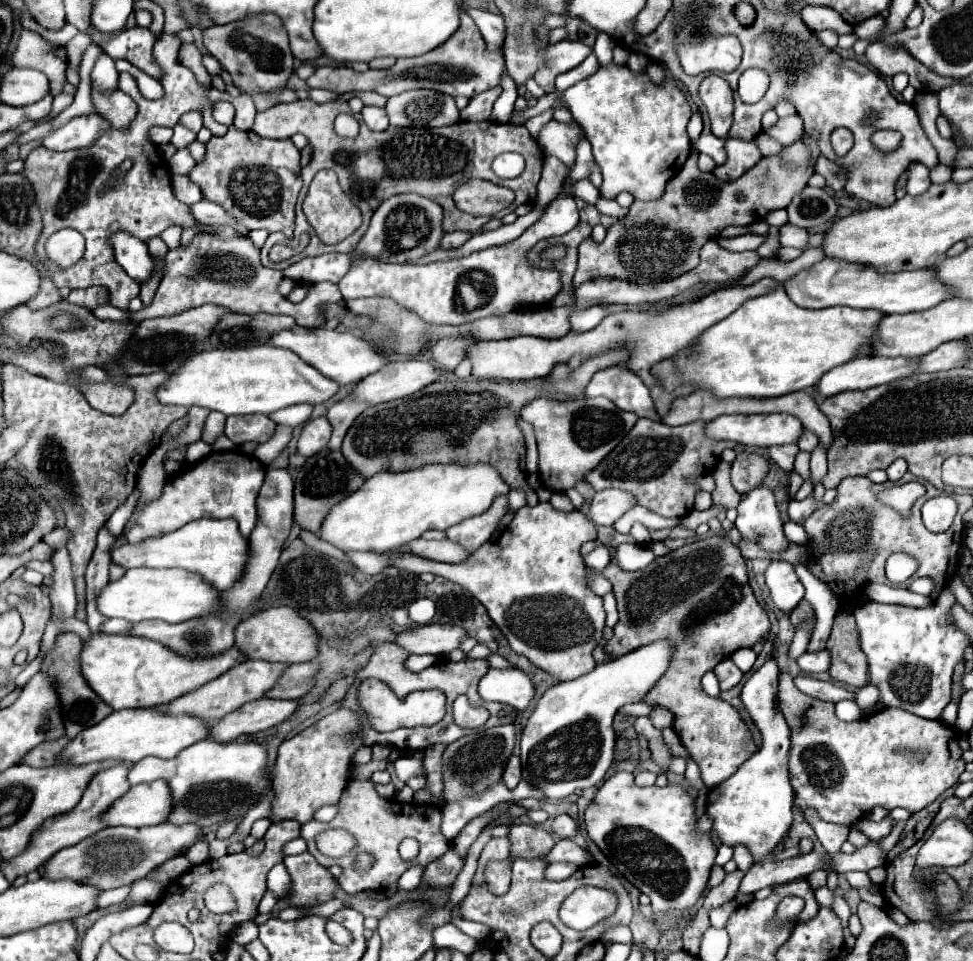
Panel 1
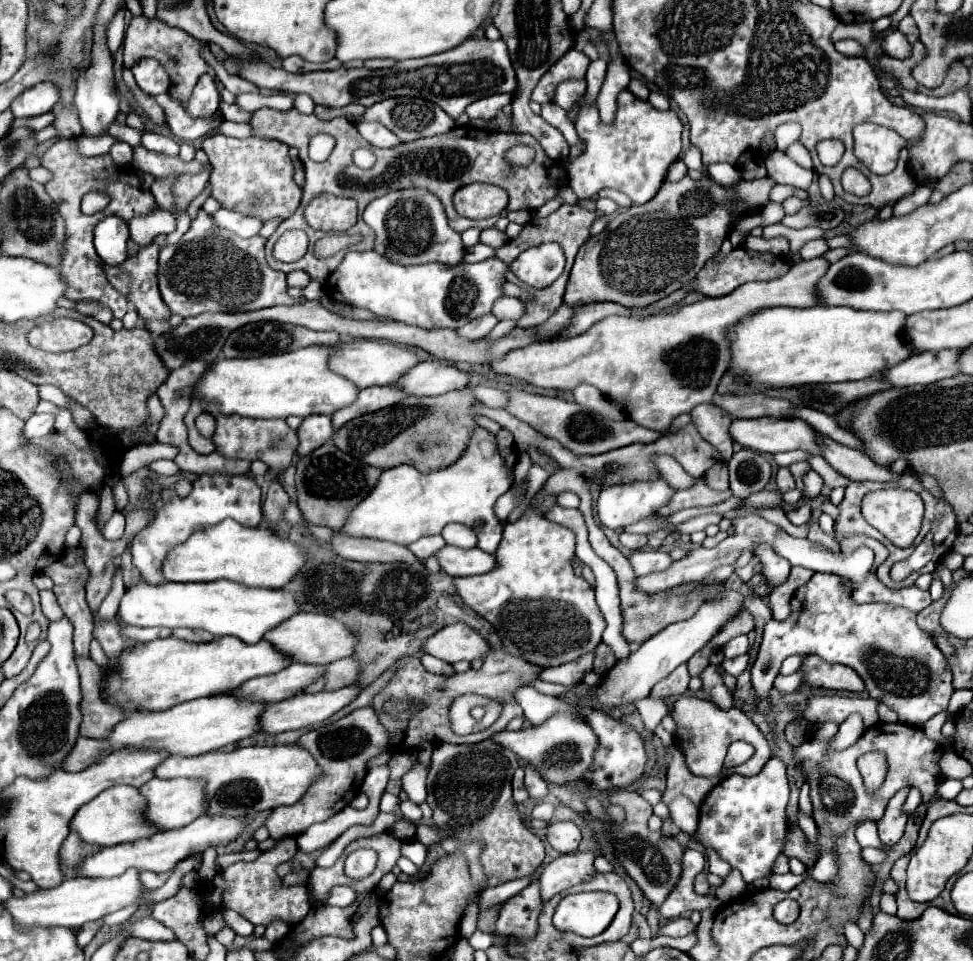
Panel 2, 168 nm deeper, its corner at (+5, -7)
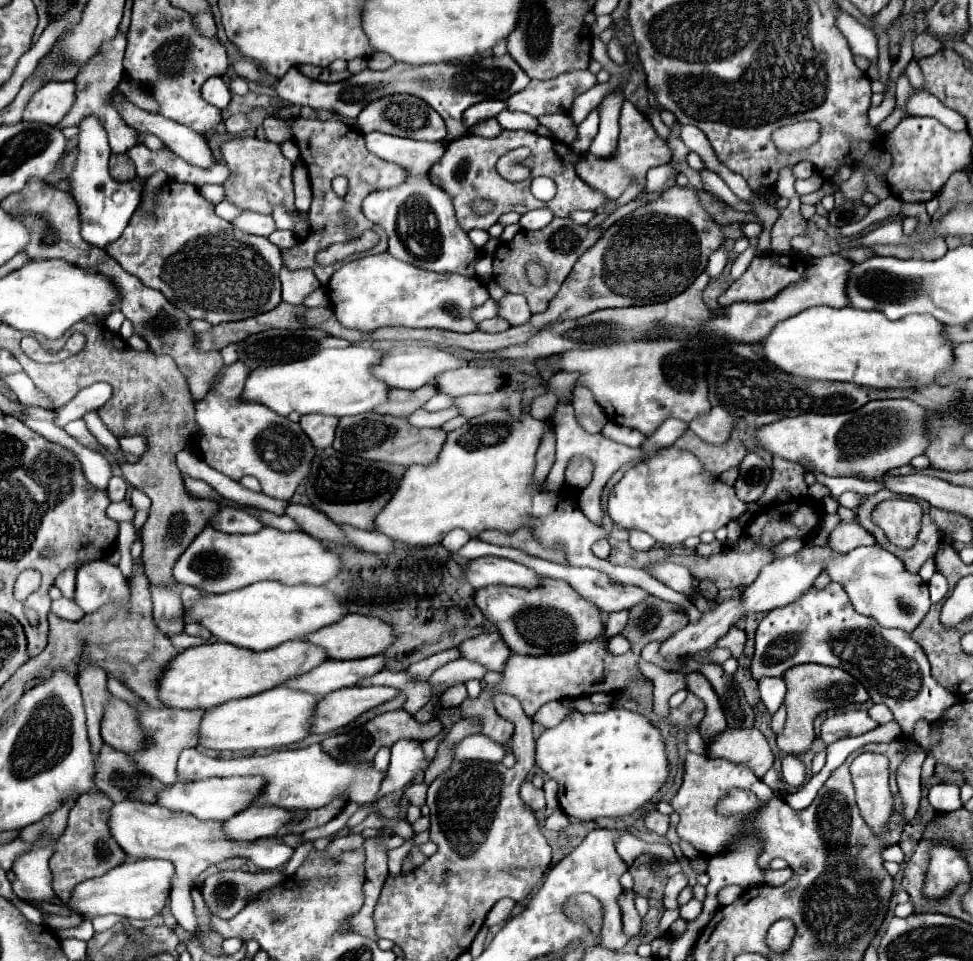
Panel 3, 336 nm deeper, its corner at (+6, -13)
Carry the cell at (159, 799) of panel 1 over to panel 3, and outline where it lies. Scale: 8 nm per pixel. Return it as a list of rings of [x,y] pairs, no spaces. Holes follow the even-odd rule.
[[[206,778],[198,782],[176,782],[158,792],[156,804],[166,806],[168,810],[174,812],[178,810],[188,812],[198,820],[228,820],[230,816],[244,810],[248,802],[254,800],[260,788],[262,788],[260,778]]]

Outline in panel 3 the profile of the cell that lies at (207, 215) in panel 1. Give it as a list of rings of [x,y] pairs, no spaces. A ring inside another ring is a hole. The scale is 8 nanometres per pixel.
[[[250,210],[242,212],[240,216],[236,216],[236,220],[232,220],[232,224],[236,228],[240,228],[242,232],[256,234],[256,236],[270,236],[276,230],[272,216],[264,216],[264,214],[250,212]]]

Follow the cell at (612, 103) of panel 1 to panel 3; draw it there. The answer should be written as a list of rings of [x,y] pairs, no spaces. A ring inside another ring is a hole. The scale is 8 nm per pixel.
[[[624,102],[622,106],[622,116],[619,118],[620,134],[618,138],[618,148],[616,156],[610,156],[608,160],[600,160],[598,156],[584,154],[576,162],[576,174],[596,192],[602,192],[608,200],[618,200],[622,192],[636,180],[640,184],[640,194],[646,194],[646,172],[654,166],[668,164],[672,160],[672,150],[666,140],[662,140],[652,124],[646,120],[646,116],[636,110],[632,102]]]

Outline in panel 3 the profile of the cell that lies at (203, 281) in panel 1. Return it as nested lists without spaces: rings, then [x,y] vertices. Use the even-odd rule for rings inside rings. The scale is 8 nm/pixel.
[[[168,182],[158,192],[156,200],[158,204],[152,216],[142,216],[142,212],[136,210],[124,234],[108,246],[108,254],[118,260],[126,272],[136,274],[146,286],[160,290],[176,308],[186,312],[190,318],[200,318],[210,324],[252,318],[280,304],[282,294],[278,272],[282,268],[282,260],[278,246],[262,236],[250,236],[244,232],[238,236],[238,228],[218,218],[214,214],[214,206],[200,196],[196,186]]]

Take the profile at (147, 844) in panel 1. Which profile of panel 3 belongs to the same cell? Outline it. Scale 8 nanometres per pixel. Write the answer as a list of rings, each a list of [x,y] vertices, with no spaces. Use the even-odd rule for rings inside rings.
[[[252,806],[232,816],[230,820],[222,822],[222,836],[226,840],[236,840],[236,842],[252,842],[258,838],[268,838],[276,834],[282,828],[282,824],[286,824],[290,818],[292,812],[284,808]]]

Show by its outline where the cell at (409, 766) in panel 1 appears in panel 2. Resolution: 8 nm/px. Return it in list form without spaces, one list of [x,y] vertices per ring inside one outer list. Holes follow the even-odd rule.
[[[415,762],[411,772],[407,772],[401,778],[403,790],[407,792],[409,800],[413,800],[415,804],[423,804],[425,802],[425,776],[427,776],[427,770],[421,766],[421,762]]]

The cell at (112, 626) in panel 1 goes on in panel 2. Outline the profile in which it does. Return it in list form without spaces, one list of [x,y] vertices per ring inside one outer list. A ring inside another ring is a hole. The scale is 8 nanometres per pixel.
[[[125,626],[121,630],[121,634],[125,638],[133,638],[137,642],[151,642],[151,640],[157,640],[157,638],[169,638],[173,636],[173,632],[169,628],[133,628],[133,626]]]

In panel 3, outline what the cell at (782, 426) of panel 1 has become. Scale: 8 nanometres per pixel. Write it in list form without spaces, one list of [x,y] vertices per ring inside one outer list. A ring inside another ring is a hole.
[[[874,400],[874,402],[868,402],[864,404],[864,408],[856,410],[856,412],[846,412],[846,414],[800,414],[796,418],[784,418],[784,420],[778,420],[778,422],[772,422],[772,424],[766,424],[766,426],[758,426],[756,428],[756,442],[758,446],[762,446],[764,450],[768,450],[772,456],[780,456],[784,460],[790,460],[790,462],[798,462],[802,458],[810,460],[820,472],[824,472],[826,476],[858,476],[858,478],[864,478],[864,480],[874,480],[882,474],[886,474],[888,470],[892,468],[900,468],[904,464],[908,464],[914,456],[922,454],[928,446],[928,436],[924,434],[926,430],[926,416],[924,416],[924,408],[918,406],[916,402],[912,400]]]

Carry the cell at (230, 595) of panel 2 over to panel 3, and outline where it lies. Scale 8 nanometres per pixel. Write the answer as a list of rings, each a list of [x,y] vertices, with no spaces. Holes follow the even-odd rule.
[[[256,582],[248,588],[226,594],[202,594],[184,610],[182,622],[198,622],[220,642],[228,642],[248,650],[268,650],[282,642],[304,638],[306,634],[340,620],[346,612],[344,604],[322,586],[284,586],[278,582]]]

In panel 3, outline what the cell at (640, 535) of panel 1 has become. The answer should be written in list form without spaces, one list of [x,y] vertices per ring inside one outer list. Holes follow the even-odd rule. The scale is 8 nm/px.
[[[630,530],[630,540],[628,544],[634,548],[634,550],[650,550],[654,548],[656,540],[652,540],[652,536],[640,532],[640,530]]]

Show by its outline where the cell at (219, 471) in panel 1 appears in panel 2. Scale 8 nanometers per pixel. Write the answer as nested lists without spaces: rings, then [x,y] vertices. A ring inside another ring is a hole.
[[[203,474],[195,484],[189,496],[179,498],[173,496],[163,510],[153,518],[153,522],[143,528],[131,546],[133,564],[139,568],[145,582],[153,586],[167,582],[163,576],[163,560],[167,552],[179,544],[183,544],[193,530],[201,526],[215,526],[225,518],[233,518],[243,526],[257,526],[261,524],[261,488],[249,476],[223,476],[223,474]]]

